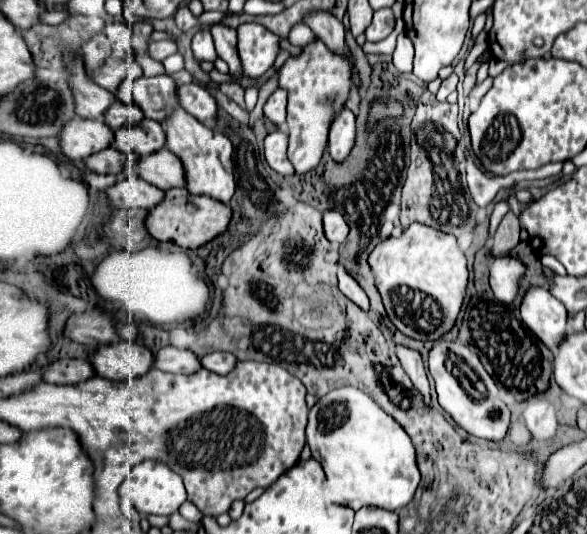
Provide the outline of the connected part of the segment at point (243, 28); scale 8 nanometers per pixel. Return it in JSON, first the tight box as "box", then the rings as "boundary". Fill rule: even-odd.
{"box":[237,22,279,78],"boundary":[[[247,22],[237,28],[239,34],[239,56],[243,62],[245,74],[259,78],[263,76],[275,62],[279,54],[279,36],[269,32],[265,26]]]}

